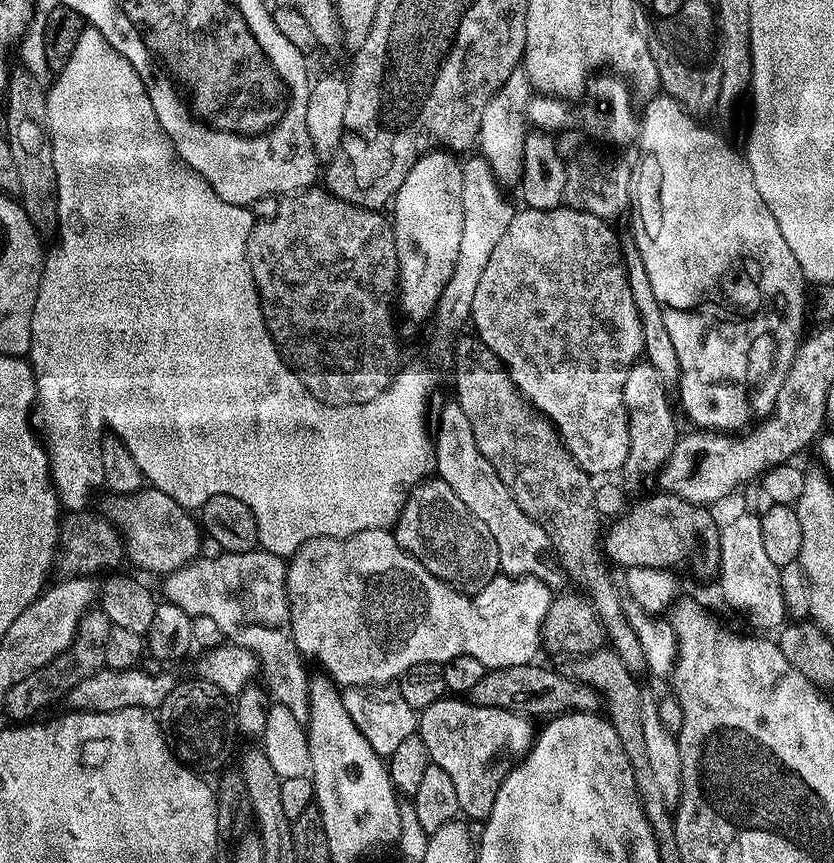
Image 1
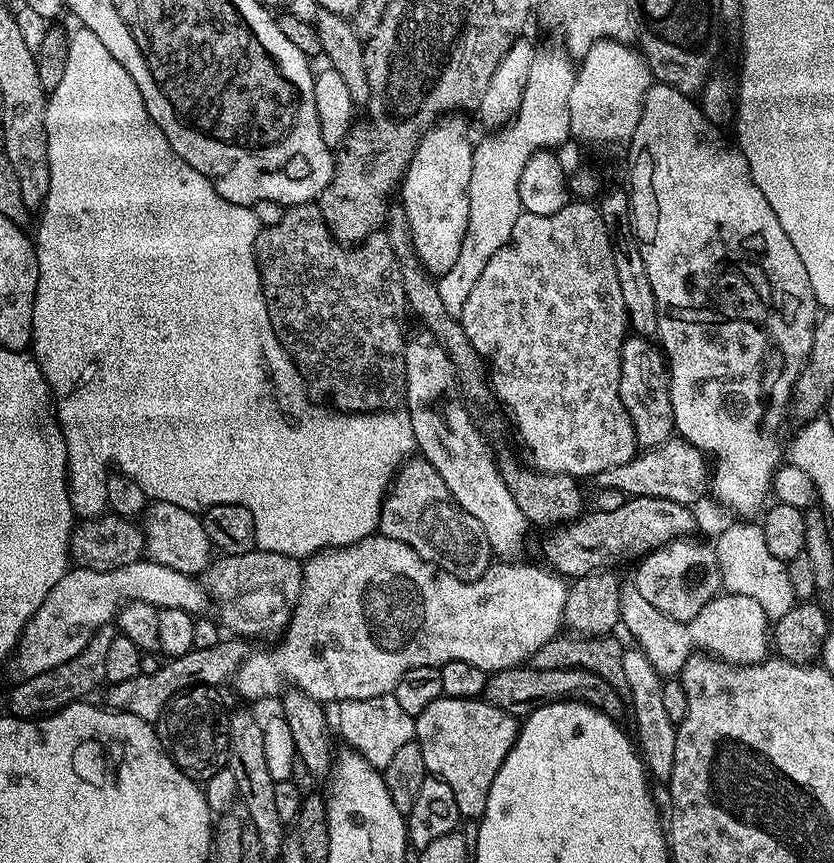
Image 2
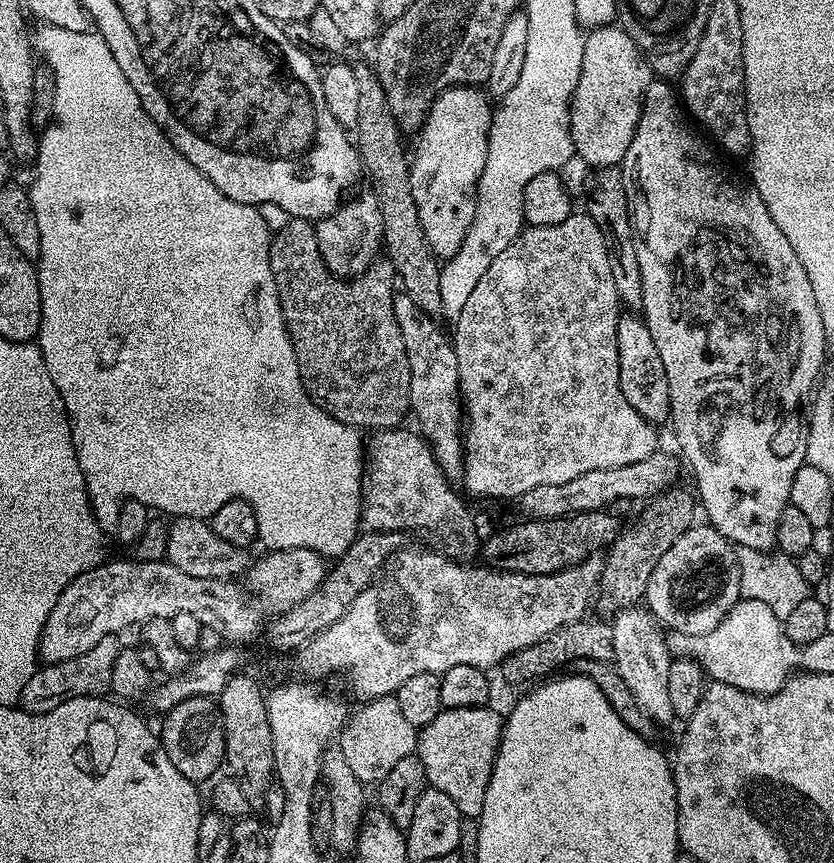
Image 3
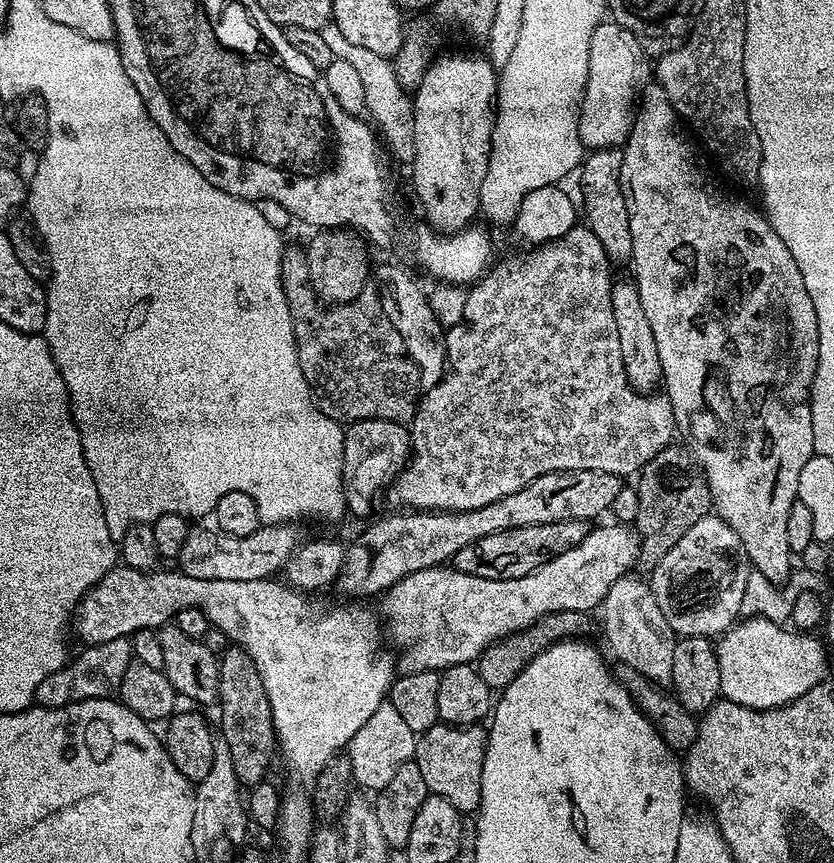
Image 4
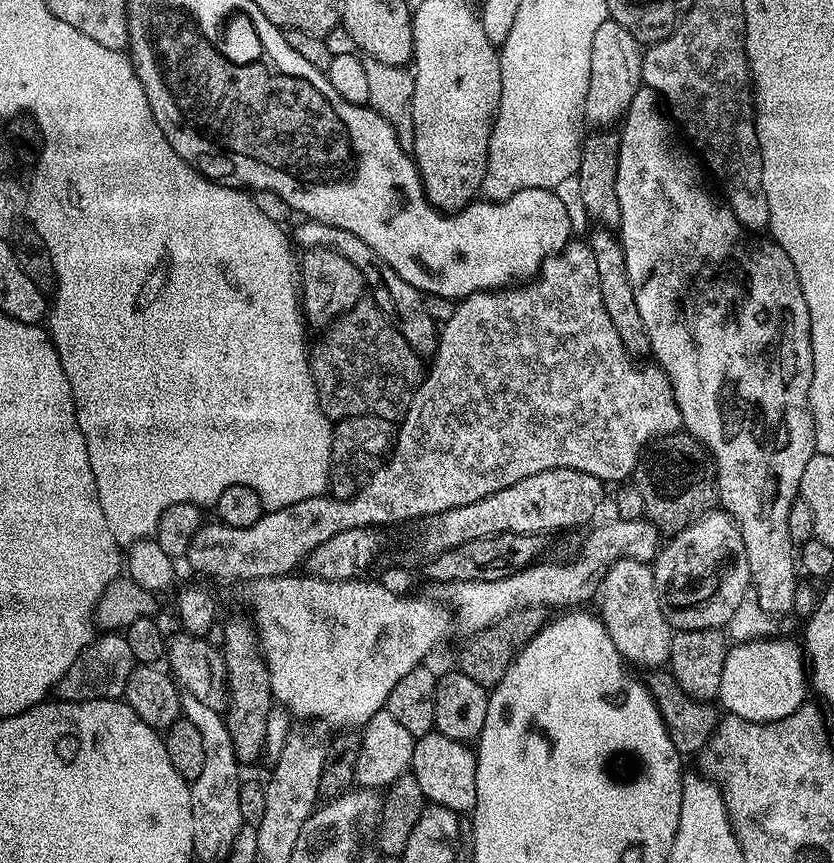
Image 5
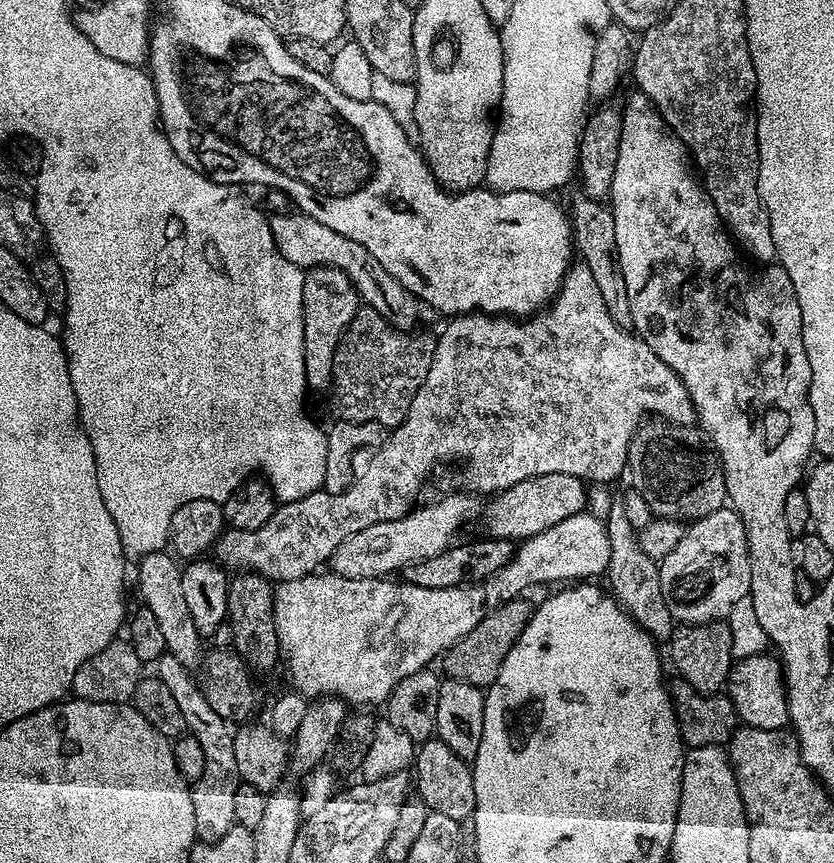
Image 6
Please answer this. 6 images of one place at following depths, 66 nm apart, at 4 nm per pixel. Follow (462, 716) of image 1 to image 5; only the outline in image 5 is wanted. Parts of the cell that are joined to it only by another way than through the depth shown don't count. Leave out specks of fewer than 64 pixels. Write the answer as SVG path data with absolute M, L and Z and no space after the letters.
M433 730L417 739L410 775L418 782L428 804L437 804L457 814L471 813L478 804L475 751L454 738L446 738L446 734Z

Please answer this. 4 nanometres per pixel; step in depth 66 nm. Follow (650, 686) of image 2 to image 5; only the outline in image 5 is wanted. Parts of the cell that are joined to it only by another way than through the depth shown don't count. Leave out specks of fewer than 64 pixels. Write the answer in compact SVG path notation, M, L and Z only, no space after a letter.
M623 558L616 560L600 582L599 600L598 618L603 621L614 646L622 653L625 661L631 662L633 665L641 664L644 670L663 669L670 658L674 629L672 623L666 618L666 614L662 614L662 602L658 598L653 565L643 560L626 560Z

